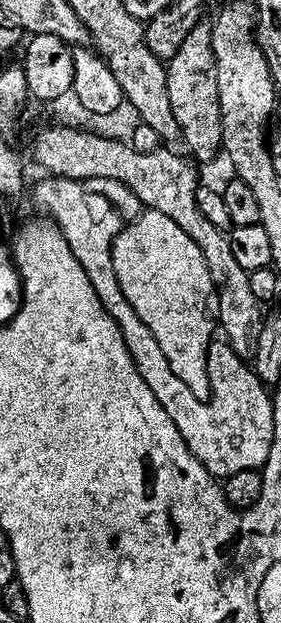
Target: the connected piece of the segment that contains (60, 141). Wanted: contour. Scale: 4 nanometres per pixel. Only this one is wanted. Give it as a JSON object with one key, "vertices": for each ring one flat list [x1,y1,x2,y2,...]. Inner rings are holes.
{"vertices":[[55,125,41,130,33,141,33,155,48,174,60,179,86,183,103,177,106,181,121,181,133,190,134,200,148,210,163,213,176,222,198,245,205,258,206,268,218,293,218,324,224,340,243,358,254,356,263,320,259,299,250,291,249,271,234,258,228,234,204,215,198,199,201,180,195,166,186,156,160,145,149,153,132,149,126,141,101,137,65,125]]}

